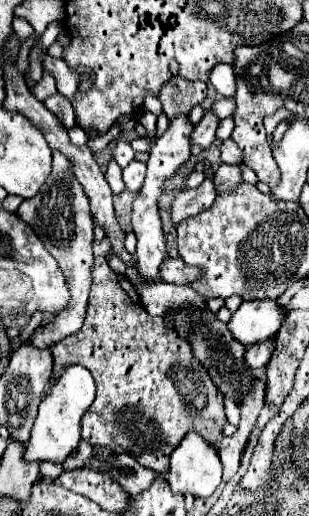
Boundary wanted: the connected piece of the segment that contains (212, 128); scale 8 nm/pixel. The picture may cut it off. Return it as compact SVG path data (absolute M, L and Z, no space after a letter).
M206 112L202 116L202 120L194 126L194 132L190 134L190 144L200 146L202 150L206 150L214 142L216 128L218 128L218 118L212 112Z

